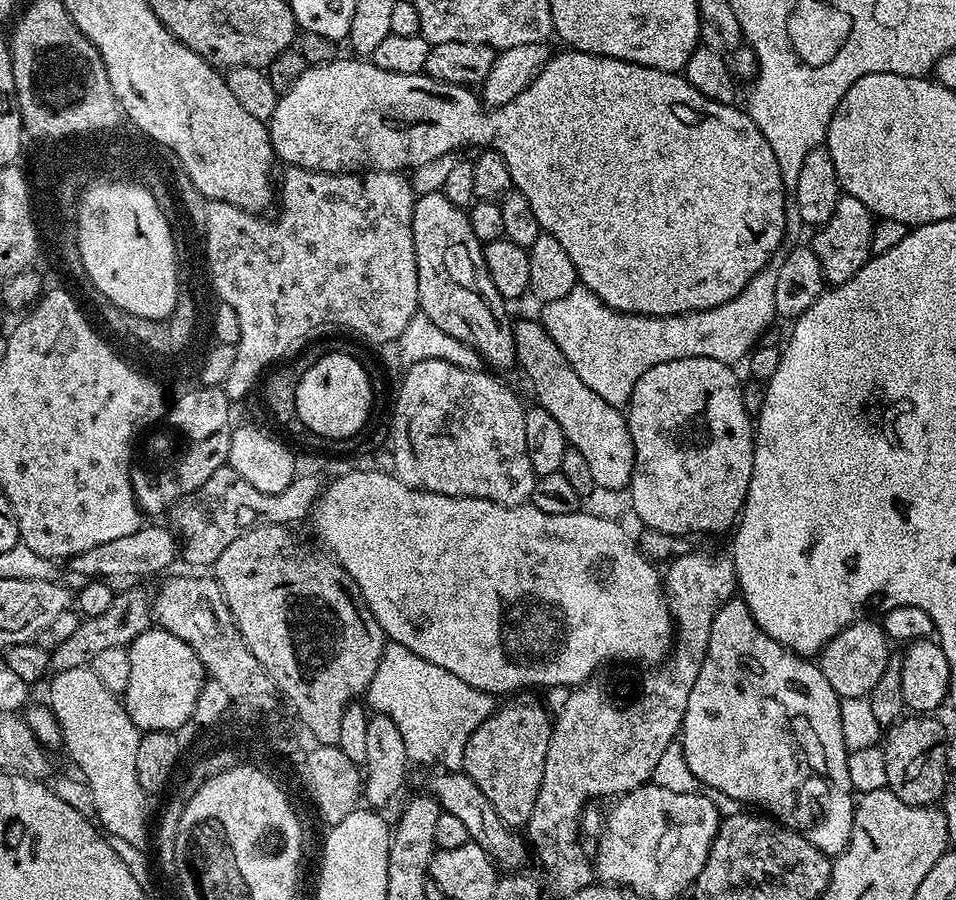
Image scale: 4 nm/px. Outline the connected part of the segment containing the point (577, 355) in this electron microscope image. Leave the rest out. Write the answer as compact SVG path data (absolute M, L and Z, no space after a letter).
M787 199L784 235L776 252L737 295L717 306L677 316L643 316L621 312L606 304L589 288L578 284L566 298L547 301L541 307L541 324L578 378L604 401L623 407L631 401L633 388L642 374L662 362L692 357L714 358L731 365L740 359L743 361L758 342L761 332L777 317L774 295L778 272L785 255L799 245L802 230L804 223L800 208L795 199Z

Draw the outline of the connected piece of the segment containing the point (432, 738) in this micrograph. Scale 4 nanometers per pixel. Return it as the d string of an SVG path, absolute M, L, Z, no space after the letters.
M391 642L383 645L378 668L366 685L366 692L367 707L373 713L388 716L398 726L412 762L434 755L459 724L465 730L471 729L494 711L489 693L471 688L462 678L450 674L450 670L442 670L442 666L434 666L434 662L426 662L426 658L406 650L406 646Z

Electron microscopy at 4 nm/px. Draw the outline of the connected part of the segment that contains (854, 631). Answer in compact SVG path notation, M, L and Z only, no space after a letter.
M861 618L848 628L843 628L818 656L818 663L826 682L841 698L867 697L874 690L883 672L888 668L890 641L884 632L883 623L876 624L869 618Z

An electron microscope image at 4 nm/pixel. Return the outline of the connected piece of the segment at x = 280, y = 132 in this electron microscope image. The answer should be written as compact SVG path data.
M333 58L327 64L313 64L289 88L283 89L277 99L274 112L266 121L266 129L273 153L279 159L281 156L285 165L322 172L403 173L404 168L421 168L426 162L453 151L444 136L440 136L440 140L436 140L436 136L428 140L428 120L432 116L428 113L428 100L452 100L452 104L456 104L456 96L448 92L451 84L441 84L419 72L387 72L374 66L368 58L340 59Z

